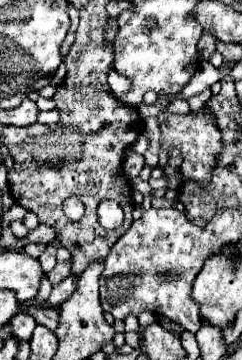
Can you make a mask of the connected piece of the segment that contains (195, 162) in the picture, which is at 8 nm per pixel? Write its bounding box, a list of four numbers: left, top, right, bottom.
[159,111,221,185]

